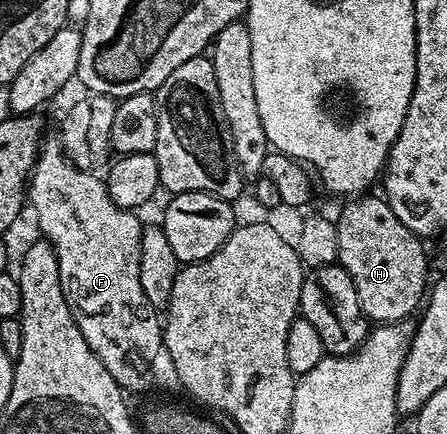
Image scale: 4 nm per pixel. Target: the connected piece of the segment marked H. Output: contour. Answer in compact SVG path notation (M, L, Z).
M359 195L351 201L343 210L340 211L339 217L335 221L335 230L337 231L337 251L339 252L338 264L347 272L349 279L353 279L353 287L357 287L357 303L361 303L361 311L368 322L378 323L381 325L393 325L396 323L406 322L406 317L411 312L418 310L424 304L425 294L429 289L429 277L427 281L427 253L423 250L424 242L413 231L409 231L409 227L405 227L405 223L401 223L401 219L397 219L397 215L393 215L393 207L389 207L389 203L382 196L371 197L372 195Z

